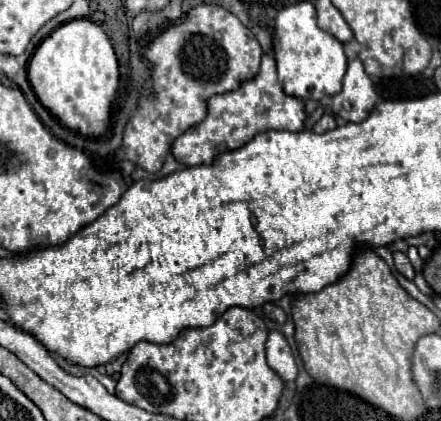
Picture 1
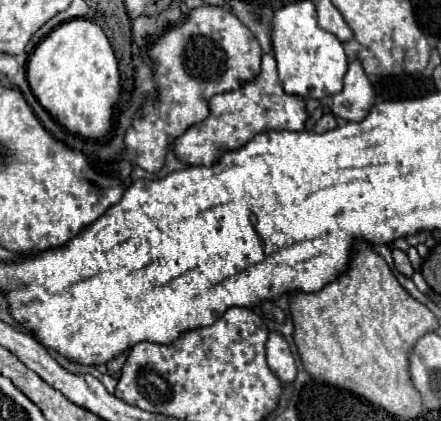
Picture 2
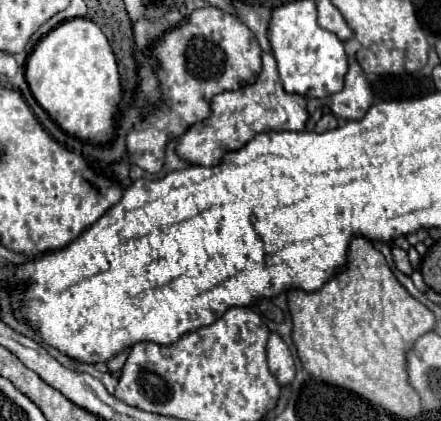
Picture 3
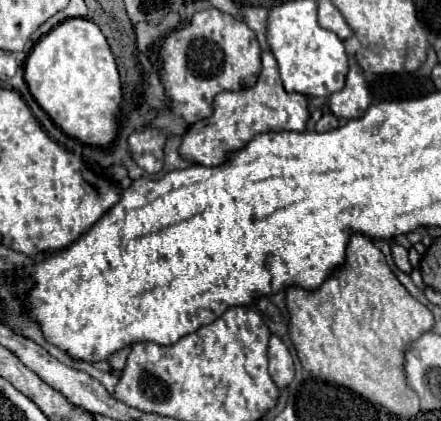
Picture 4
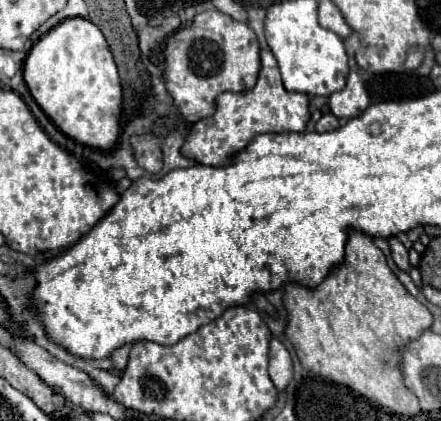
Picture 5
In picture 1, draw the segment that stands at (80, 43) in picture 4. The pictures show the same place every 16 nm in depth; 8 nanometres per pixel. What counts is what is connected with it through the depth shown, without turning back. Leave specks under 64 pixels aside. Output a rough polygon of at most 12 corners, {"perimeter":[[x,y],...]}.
{"perimeter":[[56,28],[28,62],[38,100],[104,136],[118,96],[106,32]]}

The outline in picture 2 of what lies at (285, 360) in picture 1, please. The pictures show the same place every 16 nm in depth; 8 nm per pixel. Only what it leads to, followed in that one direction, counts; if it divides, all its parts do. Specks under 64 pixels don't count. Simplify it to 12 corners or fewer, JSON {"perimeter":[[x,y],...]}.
{"perimeter":[[270,332],[266,358],[272,372],[286,384],[296,378],[290,346]]}

